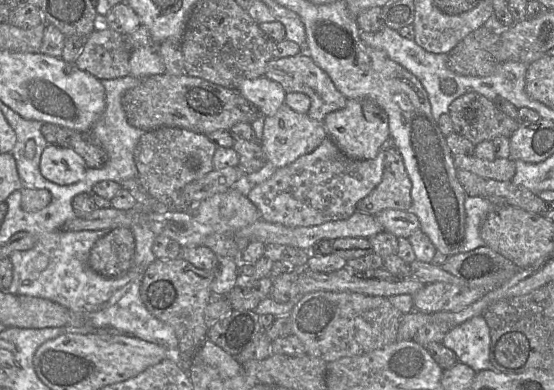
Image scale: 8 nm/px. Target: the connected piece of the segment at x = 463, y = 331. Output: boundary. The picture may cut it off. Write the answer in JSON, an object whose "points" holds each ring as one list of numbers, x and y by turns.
{"points":[[480,315,451,328,441,343,456,354,459,362,477,373,493,368,489,358,490,342,489,327]]}

